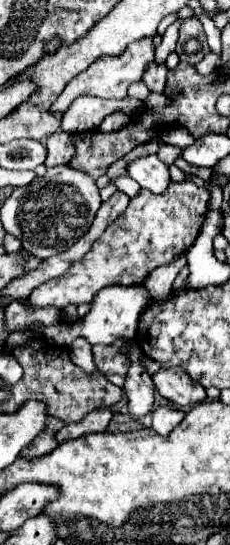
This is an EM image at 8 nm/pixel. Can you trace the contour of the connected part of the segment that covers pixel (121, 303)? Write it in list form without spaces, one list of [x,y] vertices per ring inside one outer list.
[[[129,285],[129,287],[105,287],[97,297],[91,301],[91,311],[81,317],[79,323],[61,323],[55,327],[45,327],[43,335],[61,347],[69,347],[71,341],[83,337],[89,345],[113,345],[117,339],[133,339],[137,333],[137,319],[149,303],[149,291],[143,285]]]

